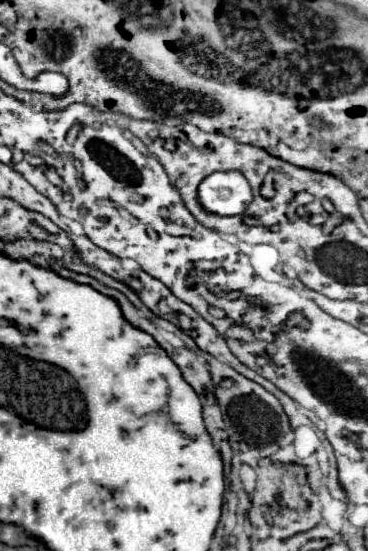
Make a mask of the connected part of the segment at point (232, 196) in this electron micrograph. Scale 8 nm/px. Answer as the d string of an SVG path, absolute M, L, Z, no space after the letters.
M227 170L205 176L197 188L197 200L209 214L237 216L249 206L253 192L239 170Z

